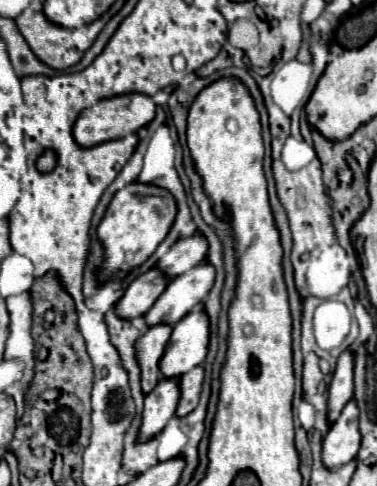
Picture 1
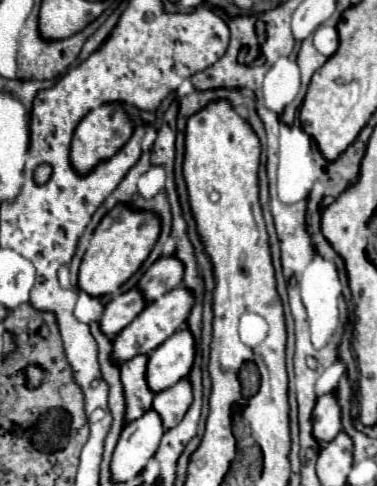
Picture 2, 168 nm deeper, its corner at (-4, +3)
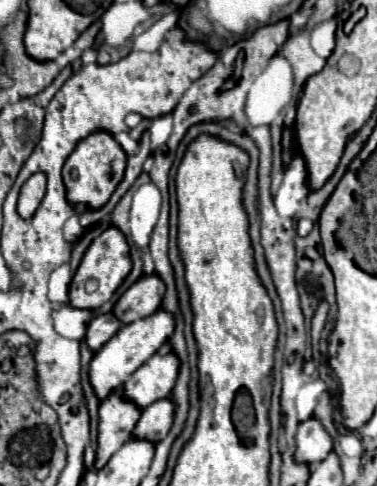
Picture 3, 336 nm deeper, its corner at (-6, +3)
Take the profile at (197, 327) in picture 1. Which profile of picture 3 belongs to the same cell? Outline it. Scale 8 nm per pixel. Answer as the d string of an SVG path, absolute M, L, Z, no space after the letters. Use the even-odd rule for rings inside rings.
M156 353L150 357L150 361L146 361L146 365L142 365L142 369L138 369L138 373L134 373L134 377L130 377L130 381L126 381L126 385L122 385L120 395L136 407L146 409L154 401L166 399L172 393L178 377L178 367L180 361L174 357L174 353Z

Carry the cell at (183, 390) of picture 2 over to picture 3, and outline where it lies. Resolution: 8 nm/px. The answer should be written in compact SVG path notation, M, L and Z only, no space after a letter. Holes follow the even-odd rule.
M170 399L156 401L154 405L146 407L140 413L140 419L138 419L138 423L136 423L134 431L132 431L132 437L140 439L140 441L158 443L170 431L172 419L174 419L174 405L172 405L172 401Z

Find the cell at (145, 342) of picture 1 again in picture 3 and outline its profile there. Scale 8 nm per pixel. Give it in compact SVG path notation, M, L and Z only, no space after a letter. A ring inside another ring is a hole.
M122 395L108 397L98 411L98 449L94 467L102 469L108 459L130 439L134 425L138 423L140 409L134 409L130 401L122 401Z

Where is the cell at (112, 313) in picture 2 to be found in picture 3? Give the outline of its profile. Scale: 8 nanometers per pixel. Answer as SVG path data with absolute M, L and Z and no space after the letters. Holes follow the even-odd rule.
M102 313L98 317L94 317L88 323L88 331L86 331L86 345L90 347L90 351L98 351L122 325L118 325L118 321L114 321L112 313Z

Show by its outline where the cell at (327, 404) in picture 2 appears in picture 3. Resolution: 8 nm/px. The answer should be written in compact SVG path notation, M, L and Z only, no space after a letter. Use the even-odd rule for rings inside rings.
M306 419L304 423L298 425L298 433L296 433L296 453L294 453L294 461L296 463L312 465L316 461L326 459L330 451L332 451L332 439L322 429L320 421Z

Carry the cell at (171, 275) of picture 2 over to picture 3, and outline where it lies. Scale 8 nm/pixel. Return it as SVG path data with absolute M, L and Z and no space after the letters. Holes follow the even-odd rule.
M140 277L122 297L116 301L112 313L122 325L130 325L142 317L158 311L158 297L162 297L162 281L158 277Z

